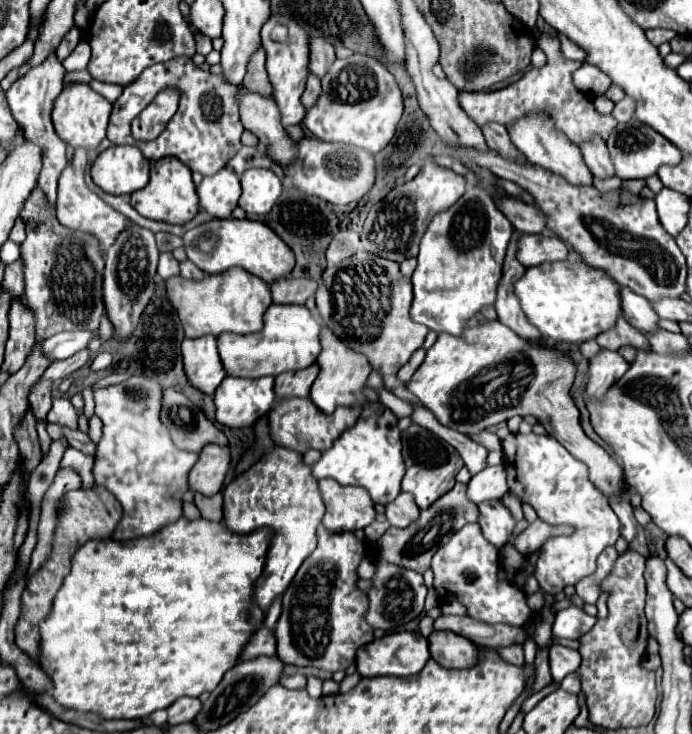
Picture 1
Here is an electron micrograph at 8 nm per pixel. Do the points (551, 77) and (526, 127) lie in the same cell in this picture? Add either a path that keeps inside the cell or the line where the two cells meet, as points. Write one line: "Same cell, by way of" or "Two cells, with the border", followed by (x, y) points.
Two cells, with the border (506, 127), (518, 119), (524, 118), (526, 115), (545, 111), (553, 119), (558, 132), (562, 132), (573, 144), (580, 145)

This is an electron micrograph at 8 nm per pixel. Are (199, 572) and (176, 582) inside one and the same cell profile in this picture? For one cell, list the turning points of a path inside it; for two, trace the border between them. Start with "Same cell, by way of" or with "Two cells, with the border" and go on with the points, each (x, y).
Same cell, by way of (188, 574)

